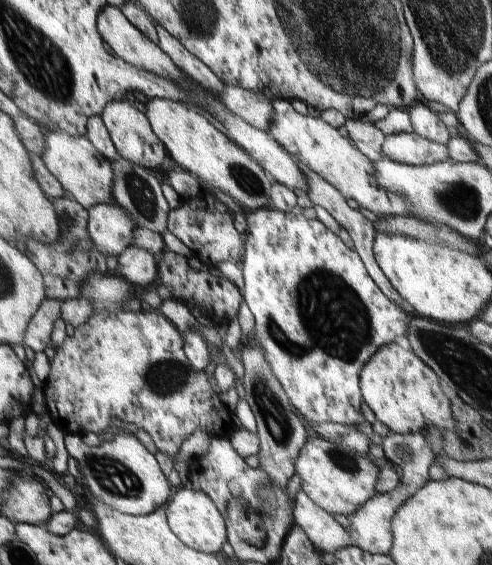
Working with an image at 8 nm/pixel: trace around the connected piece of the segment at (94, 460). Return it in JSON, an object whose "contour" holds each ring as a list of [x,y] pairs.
{"contour":[[[64,434],[64,448],[68,450],[68,456],[78,462],[78,470],[84,476],[80,488],[86,494],[130,516],[146,516],[166,504],[170,482],[162,474],[154,456],[132,434],[102,436],[102,444],[96,448],[88,448],[80,440],[82,438],[76,434]]]}

